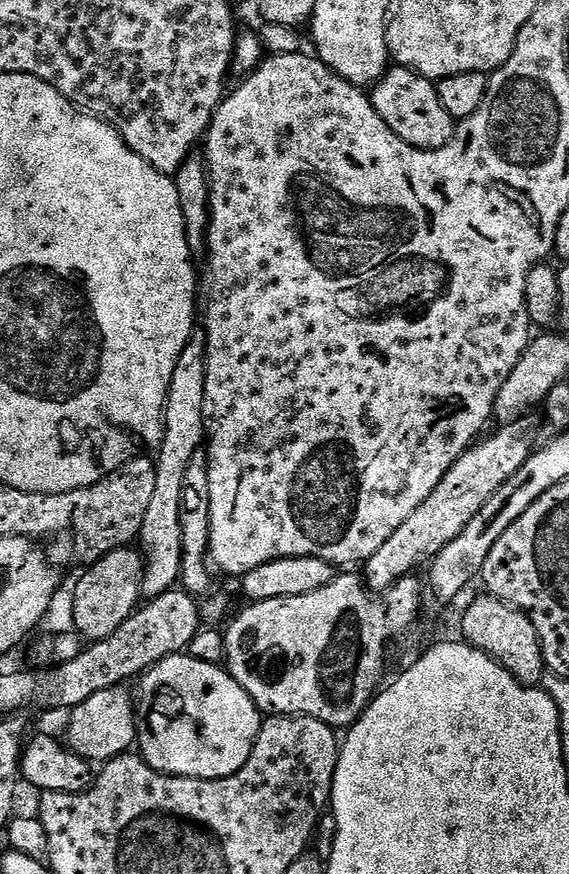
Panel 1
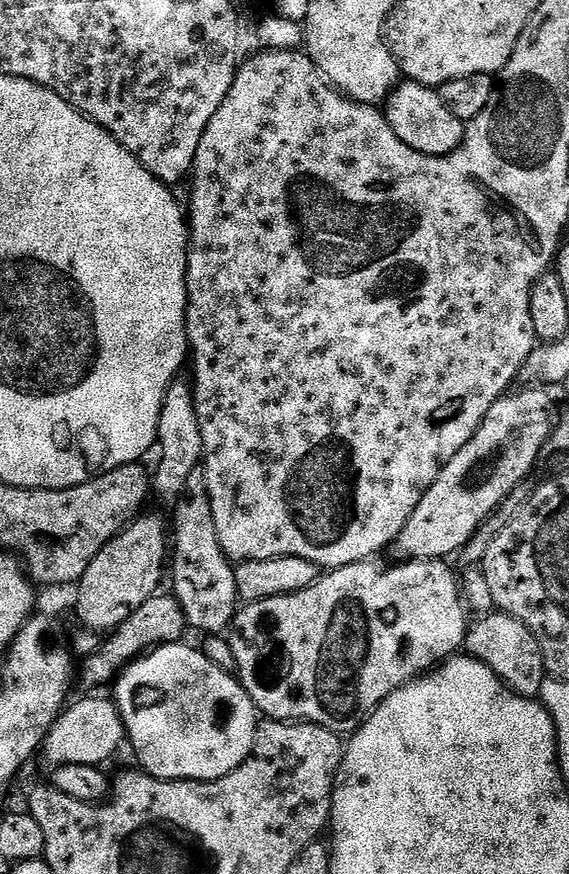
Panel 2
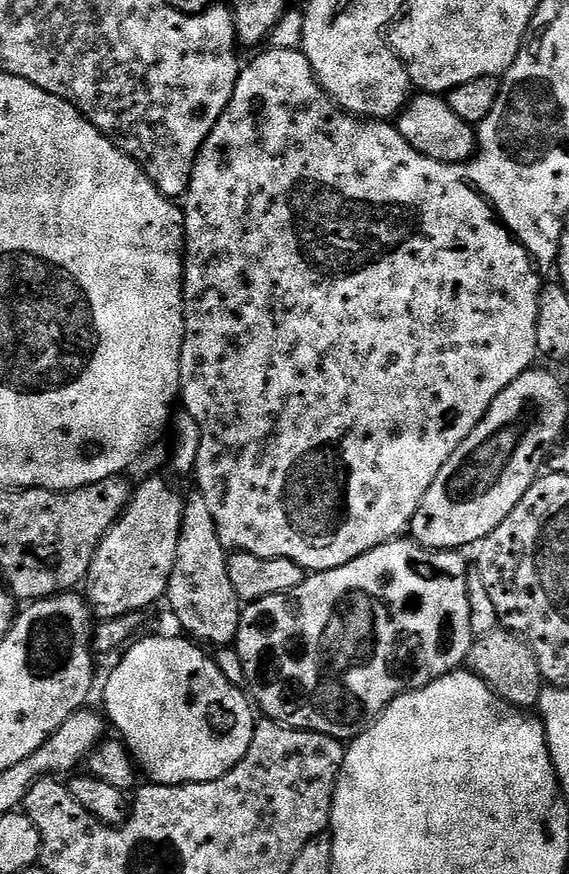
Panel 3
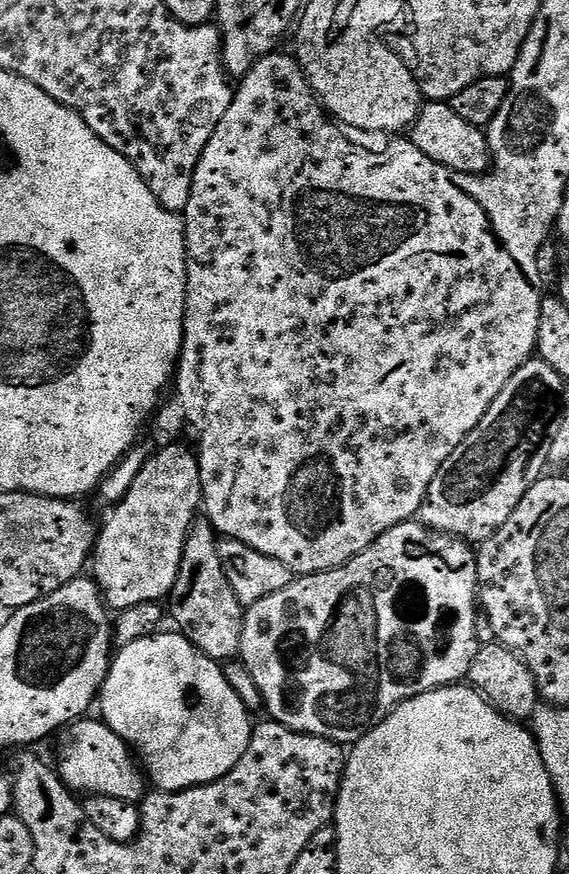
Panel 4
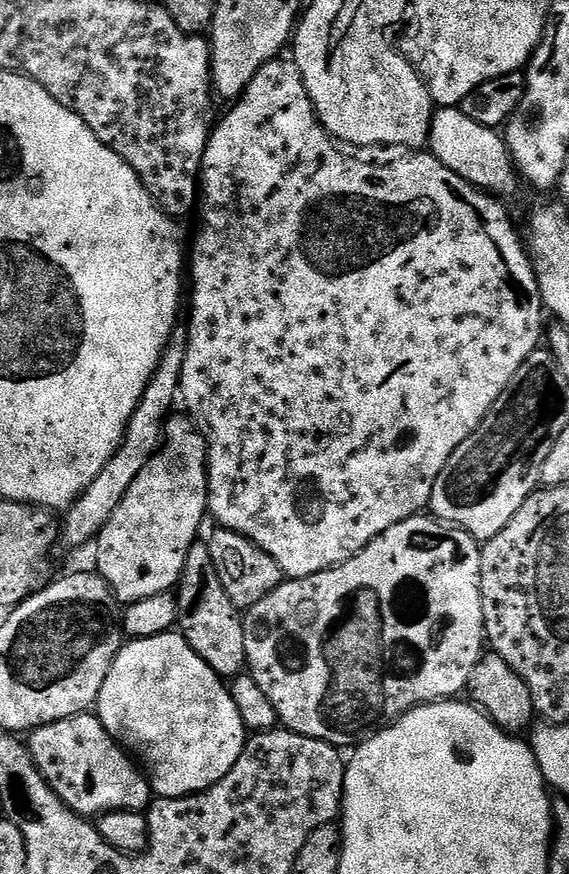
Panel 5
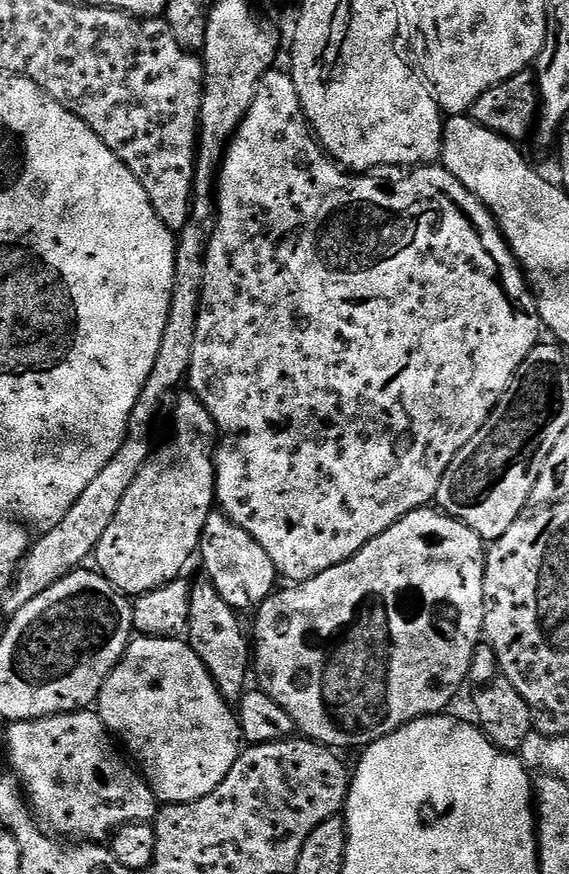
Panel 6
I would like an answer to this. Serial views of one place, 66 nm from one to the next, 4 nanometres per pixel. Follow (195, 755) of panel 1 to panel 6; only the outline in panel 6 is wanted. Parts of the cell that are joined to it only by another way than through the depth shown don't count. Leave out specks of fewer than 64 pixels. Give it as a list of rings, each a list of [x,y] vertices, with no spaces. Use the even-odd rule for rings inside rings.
[[[180,638],[133,639],[104,683],[98,701],[98,715],[130,756],[132,751],[131,759],[138,765],[161,805],[185,804],[206,798],[206,794],[210,794],[210,790],[217,788],[222,778],[230,774],[230,766],[234,766],[242,751],[240,725],[235,711],[216,689],[212,675],[198,654],[194,654],[191,643]]]

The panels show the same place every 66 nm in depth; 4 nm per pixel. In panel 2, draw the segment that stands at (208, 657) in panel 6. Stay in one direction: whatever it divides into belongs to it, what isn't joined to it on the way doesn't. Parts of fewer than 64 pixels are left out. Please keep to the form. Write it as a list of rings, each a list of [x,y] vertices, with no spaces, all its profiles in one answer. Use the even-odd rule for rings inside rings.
[[[203,475],[190,478],[188,487],[174,501],[176,509],[172,512],[172,528],[170,524],[170,580],[172,576],[171,595],[175,597],[184,615],[184,623],[189,629],[204,632],[208,636],[218,636],[231,629],[238,611],[236,595],[236,576],[233,565],[220,549],[218,534],[214,530],[214,514],[212,500],[208,497],[208,488],[204,484]]]

